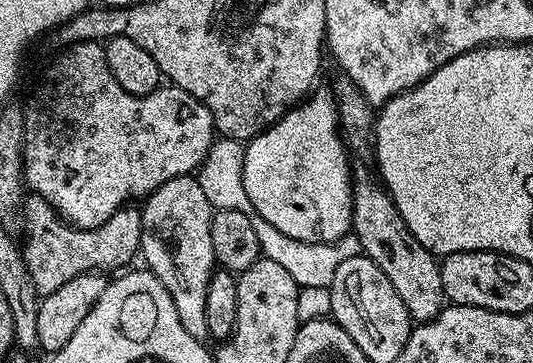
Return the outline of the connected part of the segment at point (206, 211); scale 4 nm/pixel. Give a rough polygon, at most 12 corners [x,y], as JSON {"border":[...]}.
{"border":[[197,177],[142,210],[141,261],[193,338],[216,269],[214,210]]}

